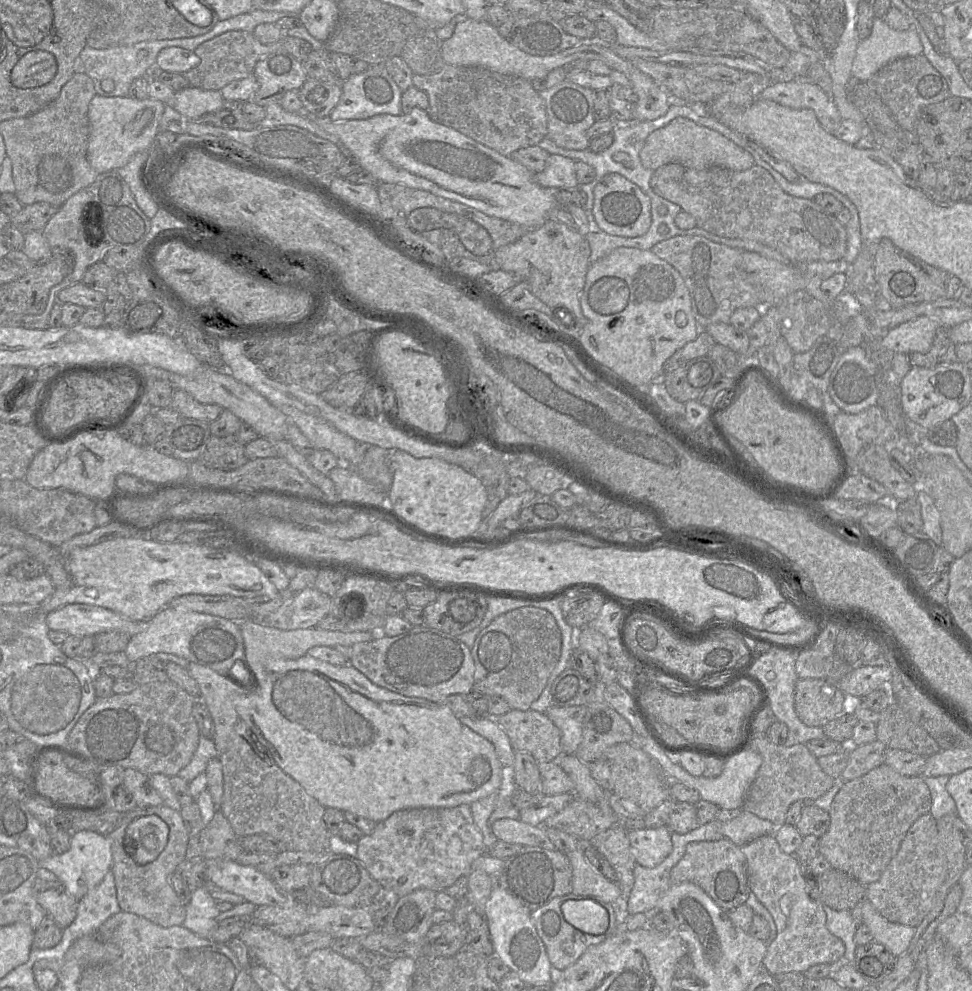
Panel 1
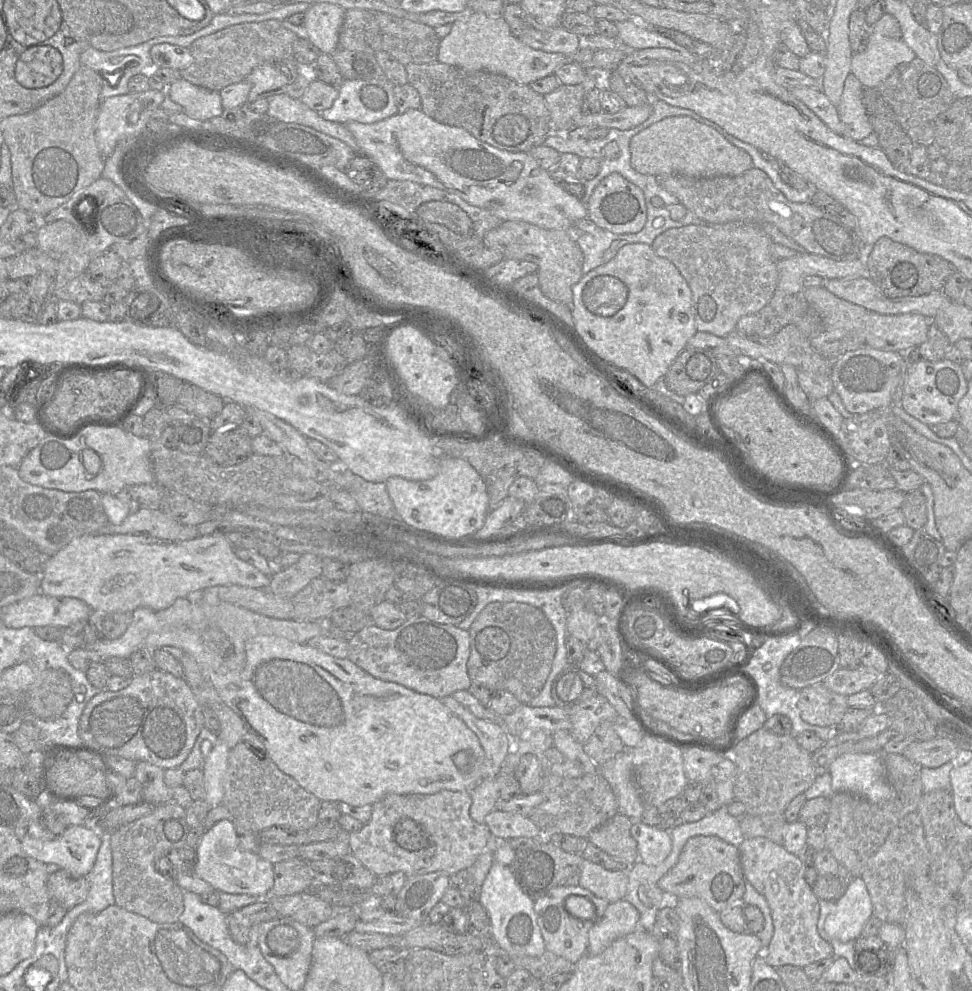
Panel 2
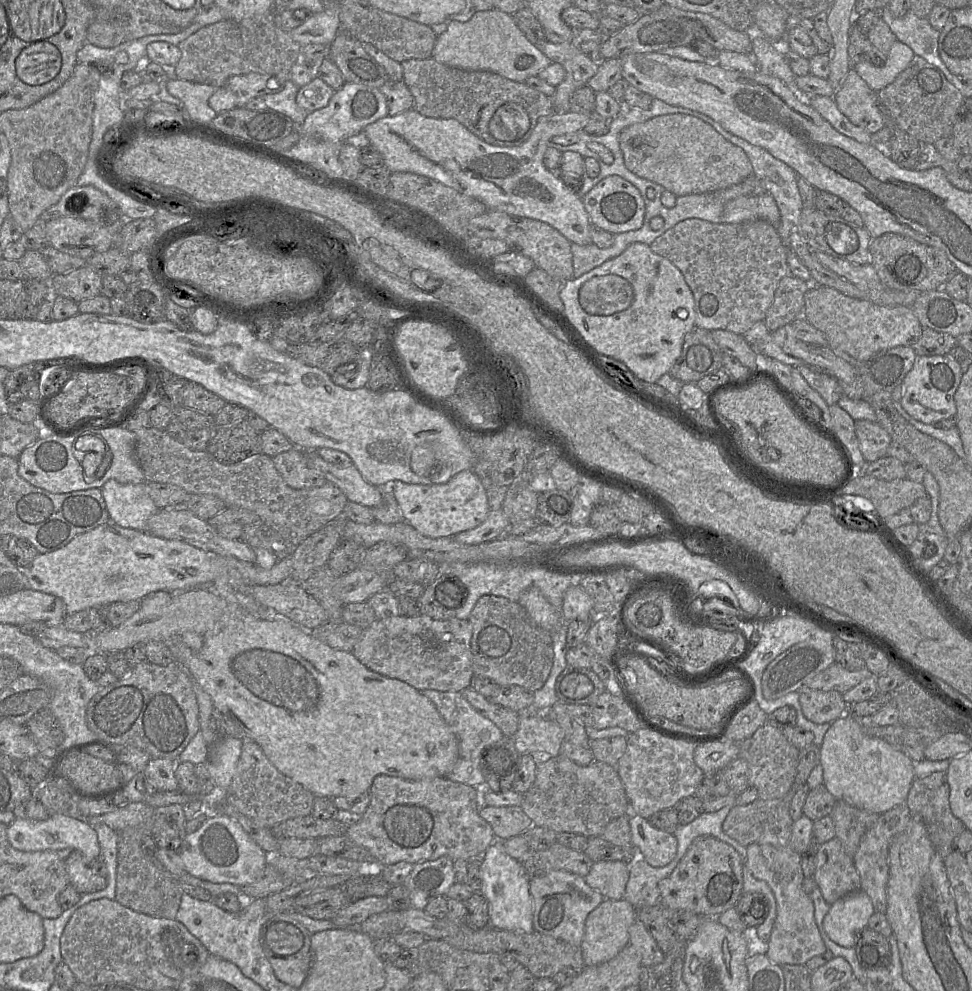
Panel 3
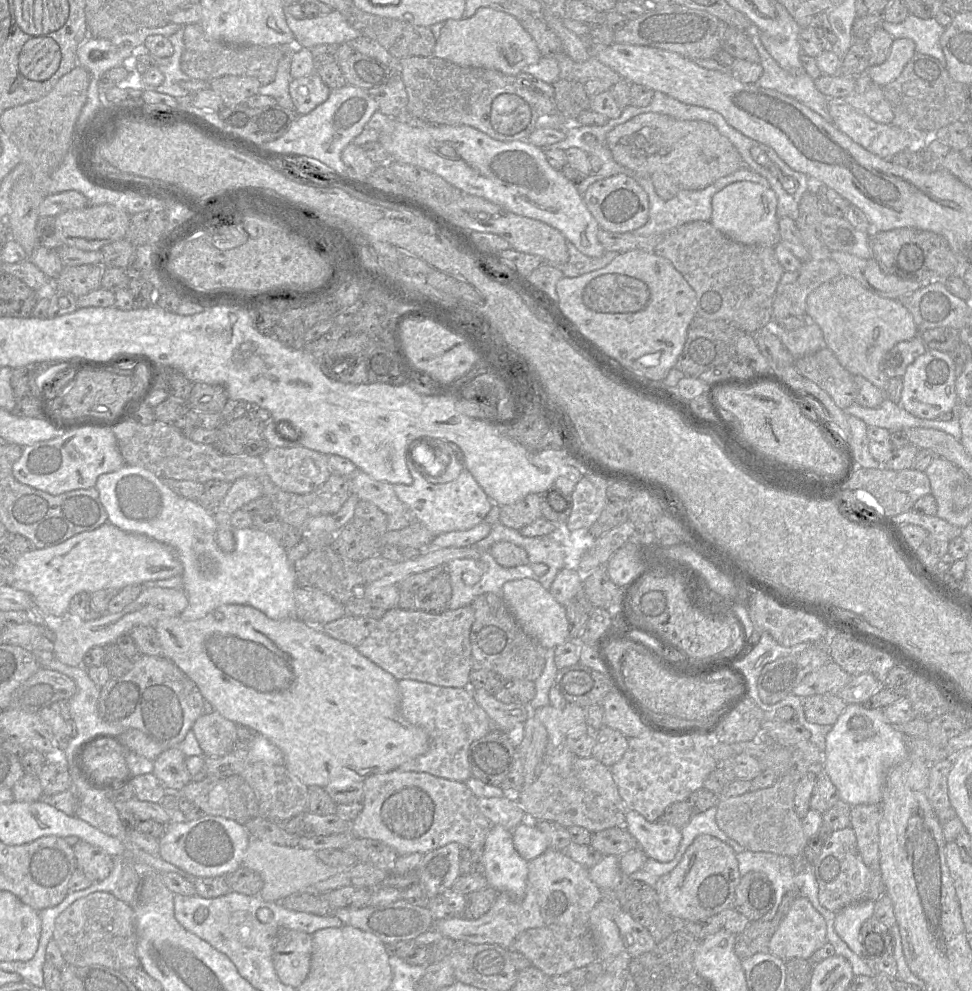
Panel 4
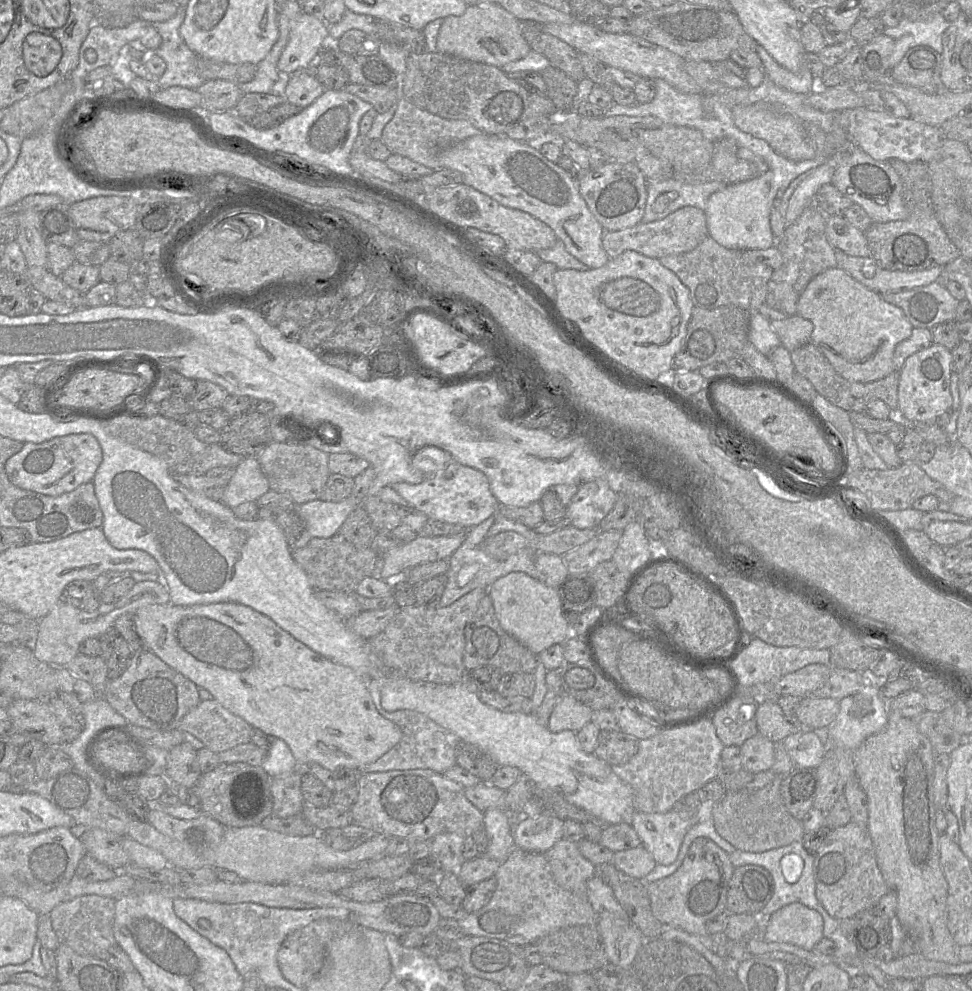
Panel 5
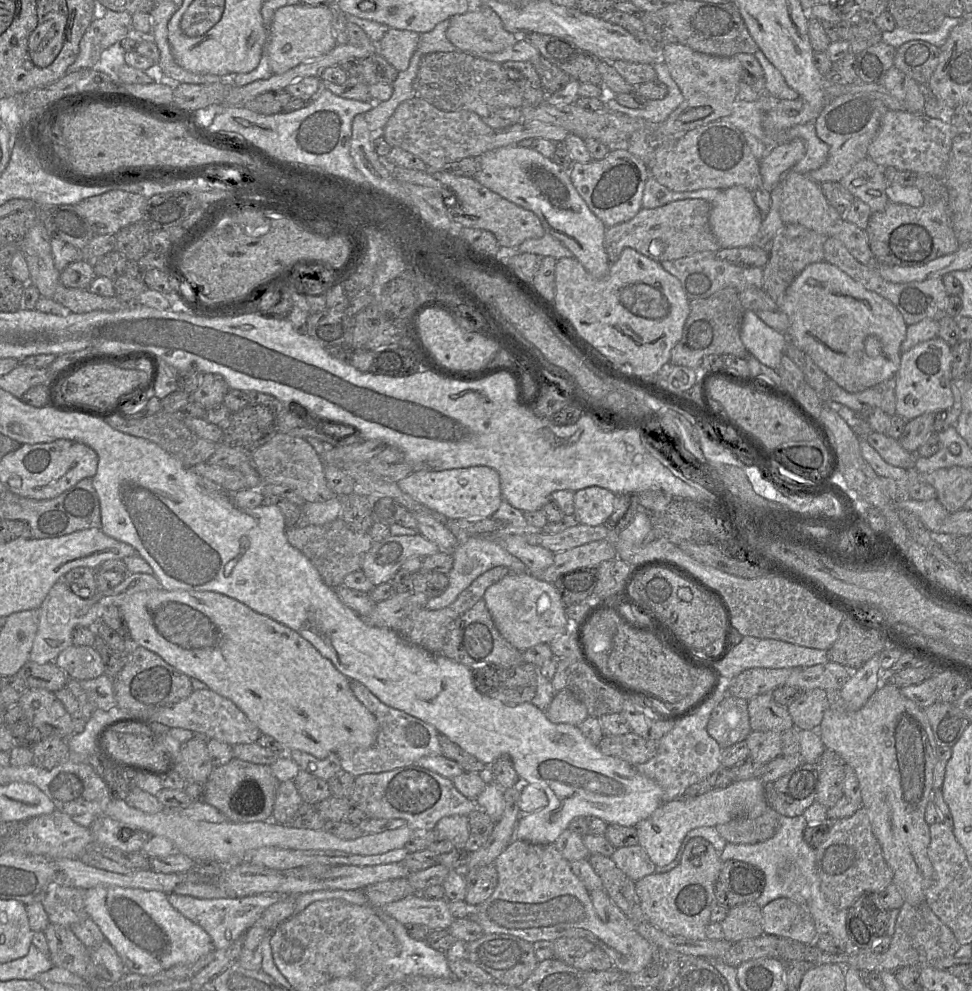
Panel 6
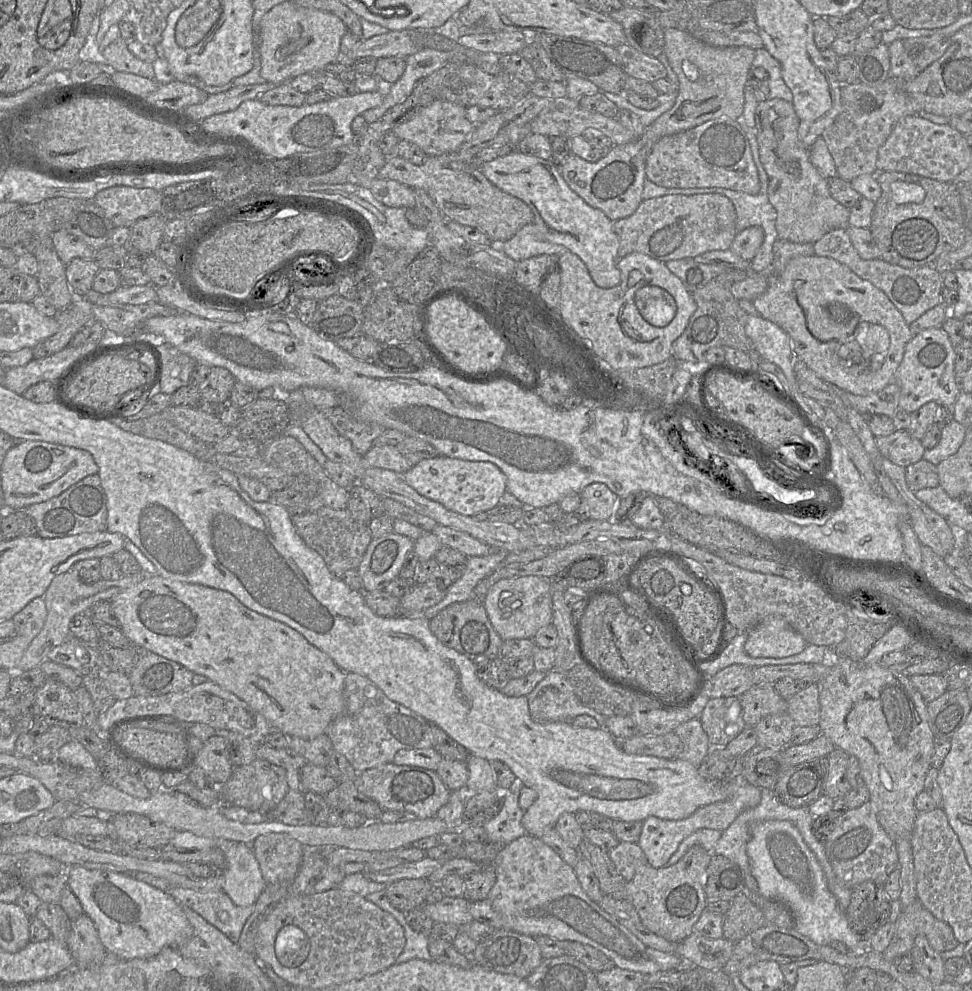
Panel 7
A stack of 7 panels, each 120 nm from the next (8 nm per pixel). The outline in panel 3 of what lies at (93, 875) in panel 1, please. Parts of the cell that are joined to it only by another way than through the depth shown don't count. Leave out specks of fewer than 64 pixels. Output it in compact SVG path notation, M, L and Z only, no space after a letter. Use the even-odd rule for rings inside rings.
M52 814L44 820L14 819L7 828L9 843L25 852L61 851L72 849L81 852L88 859L98 858L100 847L95 829L88 823L64 814Z

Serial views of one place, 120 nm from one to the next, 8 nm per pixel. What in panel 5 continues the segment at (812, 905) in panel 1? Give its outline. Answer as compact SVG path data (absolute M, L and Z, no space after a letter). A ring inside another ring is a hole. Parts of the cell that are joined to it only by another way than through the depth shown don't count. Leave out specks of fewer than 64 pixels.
M802 903L785 905L765 920L763 939L768 942L788 943L814 950L823 937L821 914Z

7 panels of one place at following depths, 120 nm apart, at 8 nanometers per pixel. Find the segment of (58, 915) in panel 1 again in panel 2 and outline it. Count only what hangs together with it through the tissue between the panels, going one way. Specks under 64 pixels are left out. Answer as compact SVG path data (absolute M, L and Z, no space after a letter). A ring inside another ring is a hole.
M63 869L48 877L47 888L51 900L58 902L67 911L82 903L89 893L89 884L85 877L74 878Z

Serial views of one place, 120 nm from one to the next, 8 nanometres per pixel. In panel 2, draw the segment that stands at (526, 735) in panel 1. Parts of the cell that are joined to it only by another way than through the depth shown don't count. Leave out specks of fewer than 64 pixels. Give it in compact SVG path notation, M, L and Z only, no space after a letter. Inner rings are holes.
M521 704L513 712L500 719L512 741L522 734L531 734L537 730L554 733L557 730L571 731L568 709L557 705L551 707L534 707Z

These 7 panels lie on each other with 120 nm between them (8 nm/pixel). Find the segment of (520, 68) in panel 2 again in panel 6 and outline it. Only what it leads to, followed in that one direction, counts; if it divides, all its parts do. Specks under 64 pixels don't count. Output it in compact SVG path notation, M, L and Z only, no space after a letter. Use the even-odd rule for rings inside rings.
M481 6L479 8L471 7L471 9L464 14L452 16L446 31L446 36L458 51L476 56L484 52L500 52L515 44L519 38L504 28L498 14L488 6Z

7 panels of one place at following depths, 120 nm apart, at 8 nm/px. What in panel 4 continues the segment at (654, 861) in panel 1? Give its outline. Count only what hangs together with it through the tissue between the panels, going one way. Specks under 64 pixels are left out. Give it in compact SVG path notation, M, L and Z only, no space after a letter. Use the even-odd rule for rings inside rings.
M626 810L624 826L648 858L669 862L675 857L682 839L681 828L662 821L650 822L634 810Z

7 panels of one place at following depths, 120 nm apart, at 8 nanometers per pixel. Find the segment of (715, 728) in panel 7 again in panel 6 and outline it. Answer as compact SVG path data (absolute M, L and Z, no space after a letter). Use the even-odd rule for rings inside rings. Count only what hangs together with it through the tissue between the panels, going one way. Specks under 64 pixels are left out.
M725 697L711 712L707 731L721 749L747 739L751 733L748 701Z

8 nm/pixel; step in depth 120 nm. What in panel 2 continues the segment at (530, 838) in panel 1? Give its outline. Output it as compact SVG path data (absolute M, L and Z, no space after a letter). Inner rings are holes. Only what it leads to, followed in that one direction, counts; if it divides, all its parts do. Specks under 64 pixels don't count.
M494 809L485 816L484 823L497 839L533 838L541 835L540 829L529 816L519 813Z

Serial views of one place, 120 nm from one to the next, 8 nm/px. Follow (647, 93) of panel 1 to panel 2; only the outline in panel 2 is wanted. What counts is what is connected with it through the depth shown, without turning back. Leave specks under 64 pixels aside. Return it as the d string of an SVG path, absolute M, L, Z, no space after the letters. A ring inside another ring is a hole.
M650 103L640 106L627 106L617 113L583 113L576 118L576 126L632 129L648 119L652 113Z

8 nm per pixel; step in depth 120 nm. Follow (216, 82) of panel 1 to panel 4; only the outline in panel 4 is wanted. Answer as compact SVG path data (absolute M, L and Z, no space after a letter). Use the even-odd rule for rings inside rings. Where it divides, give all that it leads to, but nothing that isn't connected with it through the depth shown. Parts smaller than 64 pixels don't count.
M199 23L184 26L184 52L181 57L181 70L190 78L210 83L223 76L253 76L262 85L274 81L277 67L293 44L260 46L229 45L209 37Z

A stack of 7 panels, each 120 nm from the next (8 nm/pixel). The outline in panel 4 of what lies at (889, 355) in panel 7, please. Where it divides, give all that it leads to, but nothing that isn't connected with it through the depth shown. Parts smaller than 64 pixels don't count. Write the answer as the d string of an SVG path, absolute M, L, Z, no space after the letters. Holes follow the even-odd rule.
M842 275L821 284L808 295L806 318L820 327L825 347L832 351L842 367L852 375L863 376L880 390L885 390L890 379L883 372L885 355L897 343L910 340L919 334L912 314L899 300L881 297L863 287L856 279Z

